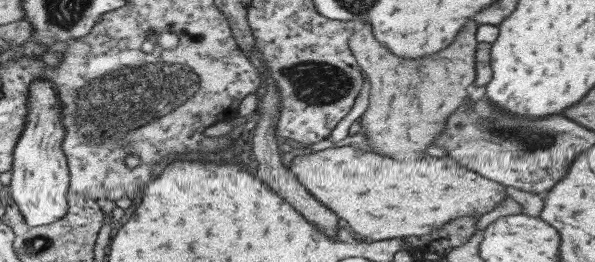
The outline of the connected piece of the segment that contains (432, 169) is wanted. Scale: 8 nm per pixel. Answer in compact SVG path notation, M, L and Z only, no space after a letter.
M353 145L293 157L289 171L315 201L347 221L355 233L373 241L425 235L457 215L483 215L507 196L505 186L463 167L455 169L447 157L425 157L397 165Z

